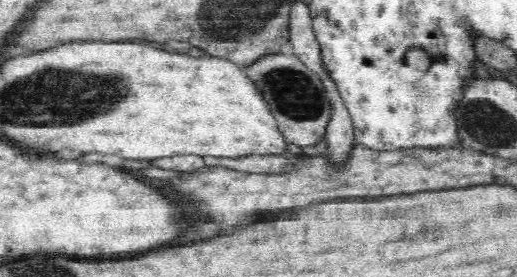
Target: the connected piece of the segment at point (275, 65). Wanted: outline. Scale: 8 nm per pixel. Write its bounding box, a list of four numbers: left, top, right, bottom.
[245,55,331,147]

